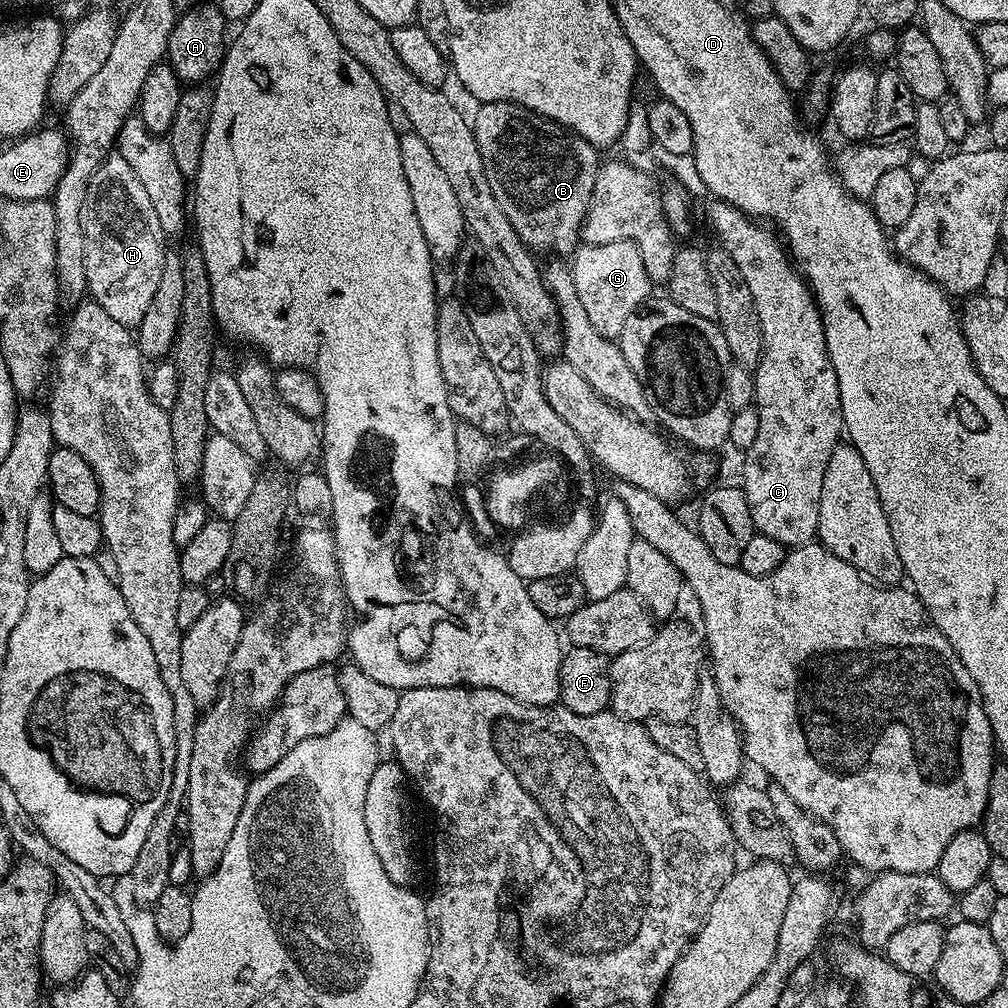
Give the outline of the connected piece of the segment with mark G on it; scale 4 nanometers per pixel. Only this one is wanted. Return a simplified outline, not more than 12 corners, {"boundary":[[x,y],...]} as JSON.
{"boundary":[[581,243],[574,290],[594,330],[619,337],[650,296],[636,243]]}

